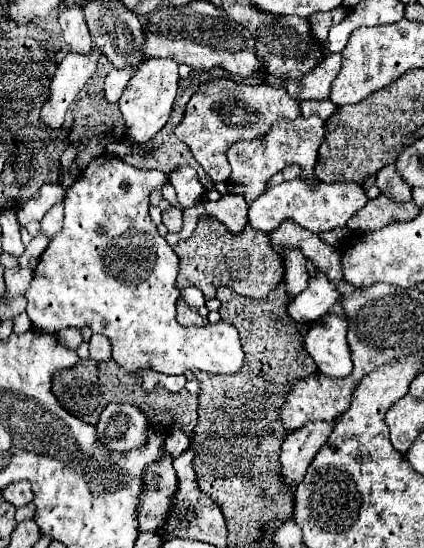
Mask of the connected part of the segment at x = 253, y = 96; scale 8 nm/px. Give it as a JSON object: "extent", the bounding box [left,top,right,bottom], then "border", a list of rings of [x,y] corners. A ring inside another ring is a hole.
{"extent":[175,77,301,183],"border":[[[221,77],[203,83],[193,93],[183,119],[175,127],[175,135],[191,149],[213,183],[225,183],[225,179],[229,179],[229,163],[225,159],[225,147],[229,147],[229,143],[237,143],[237,139],[257,139],[257,135],[269,131],[273,119],[297,119],[297,115],[301,115],[301,99],[293,99],[285,89],[267,83],[245,85]]]}

